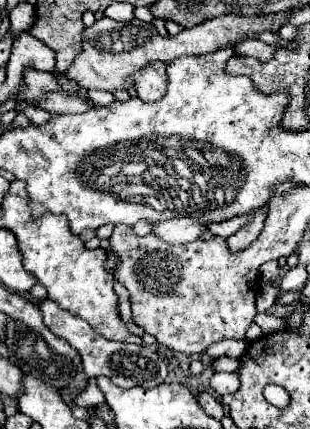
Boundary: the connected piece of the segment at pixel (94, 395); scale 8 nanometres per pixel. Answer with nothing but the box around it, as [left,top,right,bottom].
[74,378,105,407]

